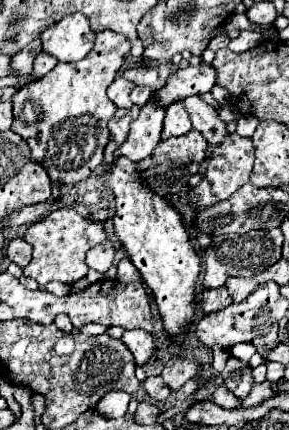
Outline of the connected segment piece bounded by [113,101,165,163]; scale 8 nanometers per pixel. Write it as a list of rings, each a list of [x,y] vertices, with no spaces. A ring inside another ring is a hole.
[[[151,101],[141,107],[141,113],[135,121],[131,121],[131,131],[125,139],[123,145],[115,149],[115,159],[127,157],[133,163],[149,157],[157,143],[161,141],[161,131],[163,131],[163,115],[165,109],[157,109]]]

